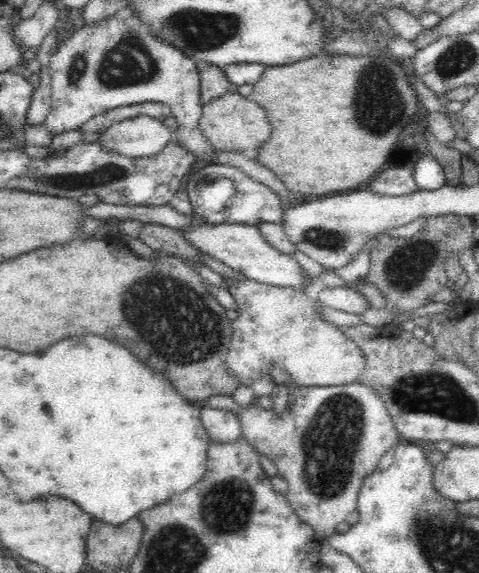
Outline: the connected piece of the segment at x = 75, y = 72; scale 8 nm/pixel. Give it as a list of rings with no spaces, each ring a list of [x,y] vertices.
[[[114,16],[92,26],[73,30],[61,47],[52,51],[50,63],[52,88],[51,113],[44,125],[53,135],[80,128],[99,113],[139,103],[159,103],[170,108],[178,122],[174,133],[176,145],[197,159],[216,163],[219,151],[199,129],[202,117],[200,76],[196,62],[171,44],[151,36],[147,24],[137,16],[117,19]]]

